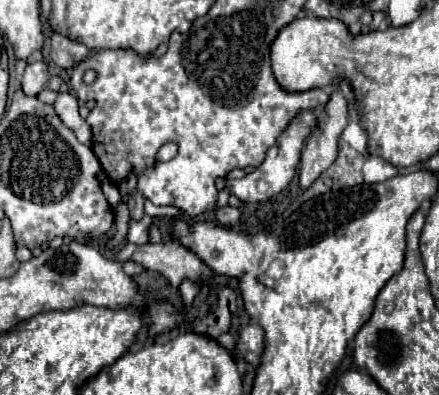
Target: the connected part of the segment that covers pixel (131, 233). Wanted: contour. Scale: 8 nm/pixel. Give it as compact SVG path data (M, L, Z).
M142 216L140 220L128 220L128 242L144 244L148 242L148 226L156 222L150 216Z

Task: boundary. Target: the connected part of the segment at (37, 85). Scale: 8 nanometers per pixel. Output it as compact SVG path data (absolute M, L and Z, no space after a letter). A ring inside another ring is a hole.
M32 62L26 66L24 70L24 76L22 76L22 90L28 94L28 96L36 96L48 82L50 78L50 72L46 68L44 62Z

